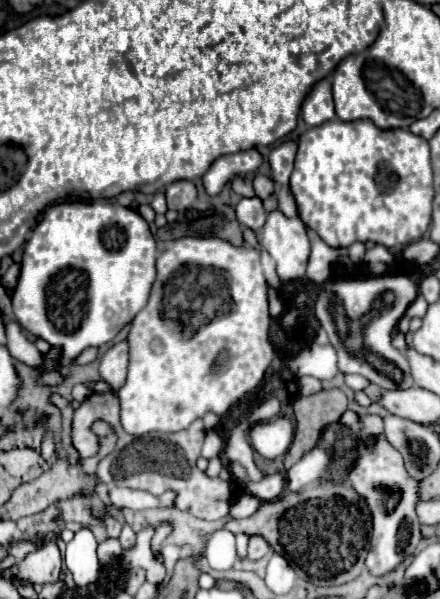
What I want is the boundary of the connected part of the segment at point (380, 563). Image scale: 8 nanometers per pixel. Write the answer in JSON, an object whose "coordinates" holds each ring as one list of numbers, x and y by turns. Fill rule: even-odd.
{"coordinates":[[376,415,362,419,358,439,358,461,352,467,348,481,354,487,354,491,368,501,374,519,374,535,366,567,376,577,392,573,406,557,414,553,414,549,420,543,420,521,414,511,418,503,418,481,410,479,410,475,406,473,400,453,386,441,382,433,382,421],[370,435,376,437,376,443,372,447,366,447,362,437]]}

